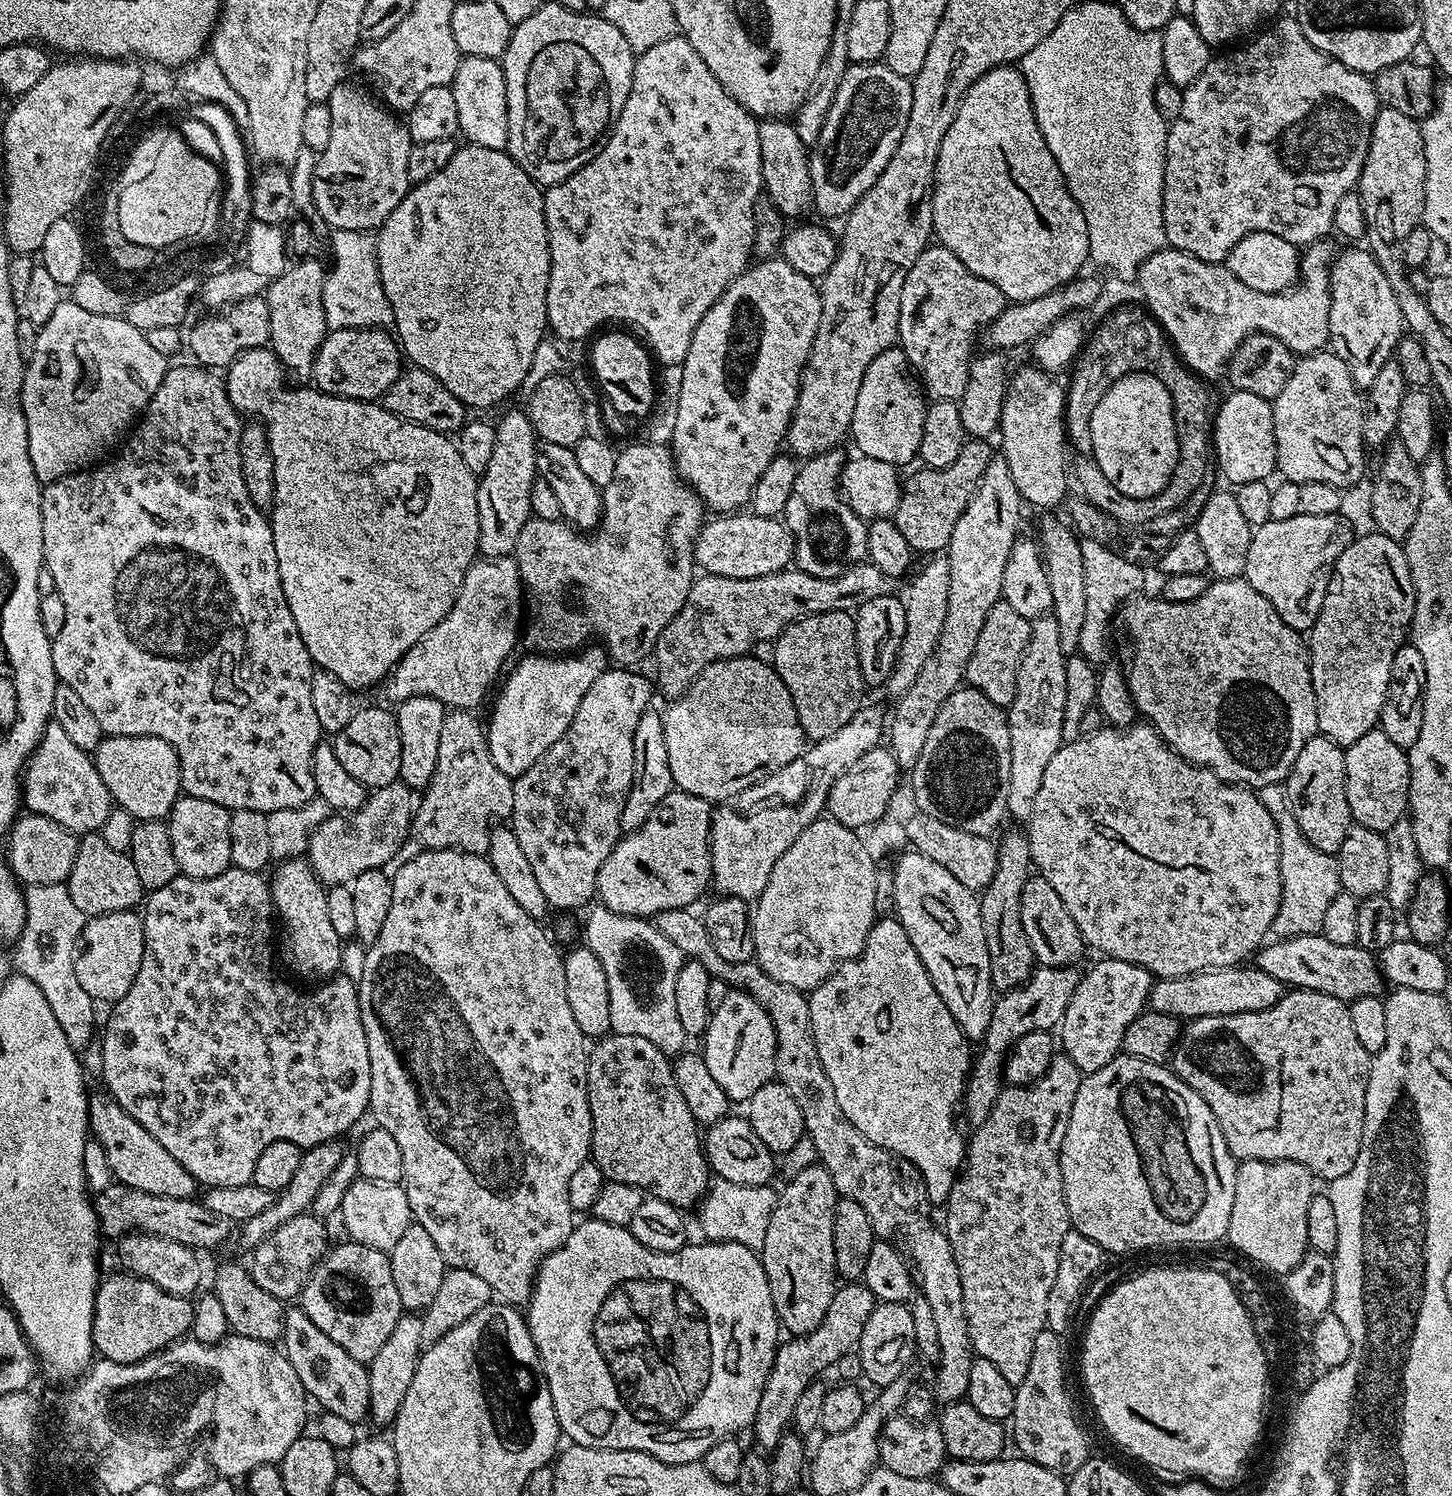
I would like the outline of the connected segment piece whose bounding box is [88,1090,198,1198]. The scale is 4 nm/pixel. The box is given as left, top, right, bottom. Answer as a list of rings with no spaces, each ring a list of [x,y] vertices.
[[[93,1091],[88,1098],[88,1122],[91,1135],[106,1150],[106,1158],[110,1161],[110,1170],[119,1183],[130,1186],[134,1190],[142,1190],[146,1194],[166,1194],[166,1198],[193,1198],[197,1195],[196,1179],[162,1147],[162,1142],[150,1134],[130,1114],[118,1106],[118,1102],[108,1095],[107,1091]]]

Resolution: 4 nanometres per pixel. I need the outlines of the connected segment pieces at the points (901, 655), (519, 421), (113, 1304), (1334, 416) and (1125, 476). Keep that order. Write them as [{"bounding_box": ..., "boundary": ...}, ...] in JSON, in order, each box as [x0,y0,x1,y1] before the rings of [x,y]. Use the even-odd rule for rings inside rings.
[{"bounding_box":[886,554,950,698],"boundary":[[[936,554],[929,560],[932,561],[909,582],[908,589],[902,592],[906,610],[906,634],[886,685],[887,691],[892,691],[896,698],[910,690],[910,686],[914,686],[914,678],[918,678],[922,666],[926,666],[926,658],[934,654],[934,645],[938,643],[938,634],[942,634],[942,621],[946,618],[946,598],[950,598],[948,558],[947,555]]]},{"bounding_box":[478,411,538,558],"boundary":[[[527,411],[508,412],[495,421],[494,451],[486,470],[478,478],[478,534],[479,555],[484,558],[512,556],[516,551],[518,534],[522,526],[533,519],[530,506],[530,490],[538,479],[536,471],[536,449],[538,437]]]},{"bounding_box":[92,1274,193,1364],"boundary":[[[131,1274],[119,1275],[101,1279],[96,1289],[92,1342],[103,1359],[133,1364],[189,1335],[193,1306],[189,1297],[175,1296]]]},{"bounding_box":[1272,350,1366,490],"boundary":[[[1321,350],[1301,355],[1286,386],[1282,386],[1282,394],[1278,394],[1272,401],[1276,467],[1279,475],[1298,485],[1306,482],[1326,482],[1341,490],[1347,490],[1351,484],[1358,483],[1364,476],[1364,455],[1366,455],[1362,438],[1364,402],[1365,397],[1361,389],[1356,387],[1346,362],[1342,362],[1342,358],[1338,358],[1335,351]]]},{"bounding_box":[1088,372,1178,498],"boundary":[[[1145,372],[1120,376],[1114,386],[1099,393],[1092,417],[1088,420],[1088,436],[1092,439],[1091,459],[1130,498],[1150,498],[1170,482],[1178,462],[1178,438],[1170,394],[1158,378]]]}]

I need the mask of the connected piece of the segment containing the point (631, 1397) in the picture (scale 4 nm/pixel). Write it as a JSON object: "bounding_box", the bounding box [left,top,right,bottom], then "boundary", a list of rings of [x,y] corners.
{"bounding_box":[526,1218,782,1464],"boundary":[[[584,1218],[584,1220],[573,1227],[570,1238],[566,1238],[566,1242],[558,1250],[554,1250],[554,1254],[546,1257],[540,1264],[540,1273],[536,1276],[536,1285],[533,1288],[532,1298],[526,1305],[526,1319],[528,1321],[528,1329],[534,1338],[534,1346],[540,1355],[540,1361],[544,1367],[544,1377],[550,1386],[550,1398],[554,1402],[554,1414],[560,1423],[561,1433],[571,1443],[581,1444],[582,1446],[590,1446],[591,1448],[617,1448],[618,1450],[638,1450],[650,1454],[654,1458],[658,1458],[667,1464],[695,1464],[703,1461],[706,1450],[710,1450],[710,1446],[714,1446],[714,1442],[722,1442],[729,1438],[735,1437],[736,1432],[740,1432],[751,1425],[754,1414],[758,1414],[758,1401],[762,1398],[762,1386],[766,1386],[766,1378],[770,1374],[770,1366],[774,1366],[774,1358],[776,1357],[776,1349],[782,1343],[782,1329],[780,1327],[780,1319],[774,1310],[774,1298],[770,1294],[770,1282],[766,1282],[766,1270],[762,1266],[759,1255],[753,1249],[735,1244],[734,1242],[689,1242],[684,1247],[679,1248],[677,1252],[655,1252],[646,1246],[642,1246],[642,1242],[638,1242],[638,1238],[634,1238],[634,1234],[630,1234],[627,1228],[622,1226],[610,1226],[610,1222],[602,1222],[595,1218]]]}

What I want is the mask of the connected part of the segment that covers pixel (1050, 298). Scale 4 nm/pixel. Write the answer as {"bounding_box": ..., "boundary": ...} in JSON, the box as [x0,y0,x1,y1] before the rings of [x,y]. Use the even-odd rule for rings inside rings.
{"bounding_box":[982,278,1100,350],"boundary":[[[1077,278],[1065,284],[1059,292],[1042,294],[1042,298],[1034,298],[1023,302],[1009,303],[994,318],[994,322],[989,324],[982,333],[982,344],[988,350],[1005,350],[1004,348],[1020,348],[1031,345],[1036,337],[1042,335],[1050,326],[1054,326],[1056,320],[1069,314],[1079,313],[1080,308],[1088,308],[1100,296],[1100,284],[1096,280],[1084,280]]]}

